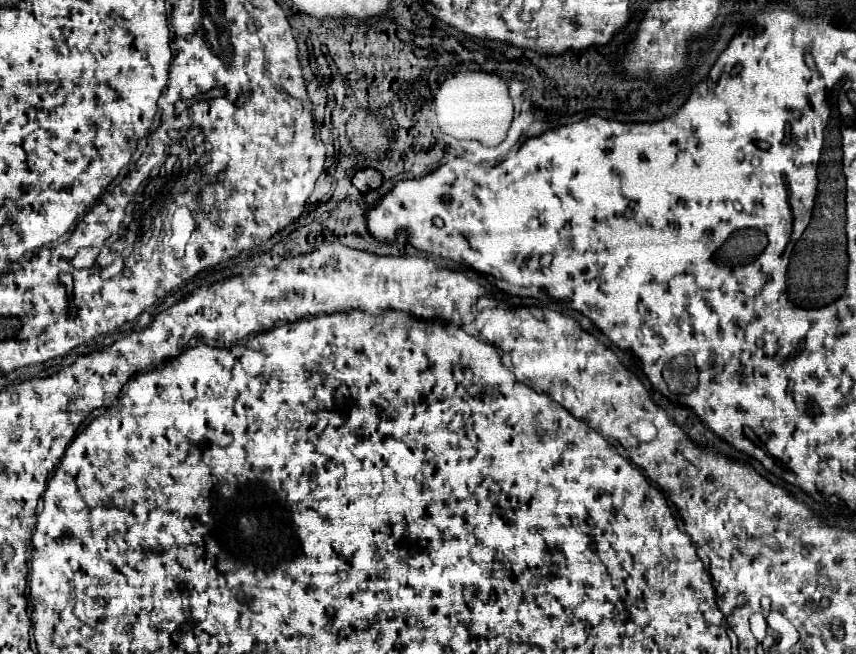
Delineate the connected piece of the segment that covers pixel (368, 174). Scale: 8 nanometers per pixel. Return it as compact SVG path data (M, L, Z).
M361 169L355 173L353 177L353 185L361 191L361 193L369 193L373 189L379 189L383 183L383 175L377 169Z

